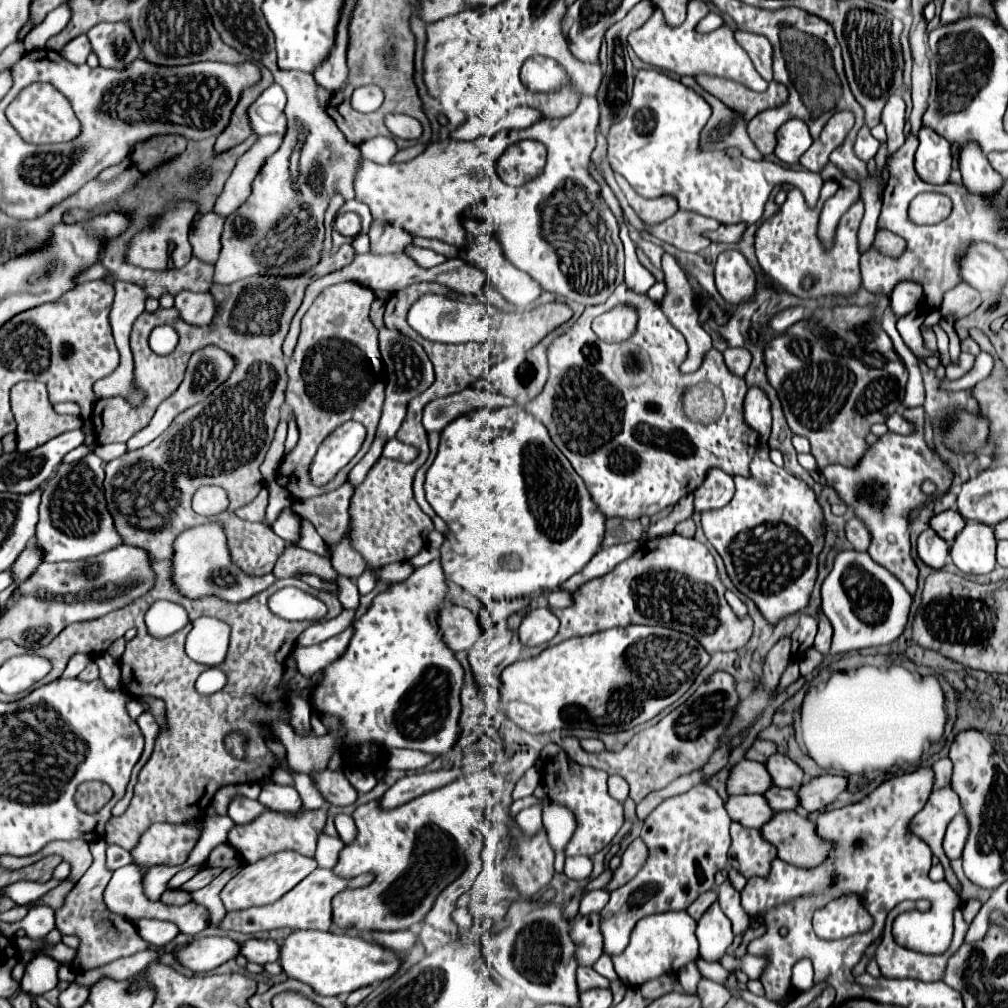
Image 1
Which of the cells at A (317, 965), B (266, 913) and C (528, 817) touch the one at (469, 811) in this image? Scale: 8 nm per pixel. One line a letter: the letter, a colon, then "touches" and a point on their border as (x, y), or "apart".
A: touches (348, 932)
B: touches (347, 889)
C: apart

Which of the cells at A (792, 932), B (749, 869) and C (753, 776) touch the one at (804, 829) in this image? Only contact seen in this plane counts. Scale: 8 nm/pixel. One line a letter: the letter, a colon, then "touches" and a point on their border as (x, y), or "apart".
A: touches (820, 862)
B: touches (769, 842)
C: apart

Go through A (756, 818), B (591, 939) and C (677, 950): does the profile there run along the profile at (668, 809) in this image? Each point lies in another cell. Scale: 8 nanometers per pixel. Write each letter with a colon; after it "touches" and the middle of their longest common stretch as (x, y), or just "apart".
A: touches (727, 812)
B: touches (601, 933)
C: touches (639, 921)

